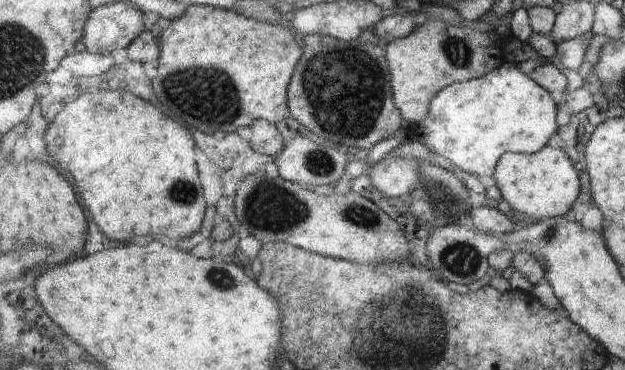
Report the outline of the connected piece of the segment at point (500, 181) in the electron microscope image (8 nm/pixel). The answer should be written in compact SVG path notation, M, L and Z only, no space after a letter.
M544 147L535 154L507 153L496 166L495 181L502 198L516 213L524 213L534 220L564 216L572 201L579 197L578 178L569 156L560 148Z

